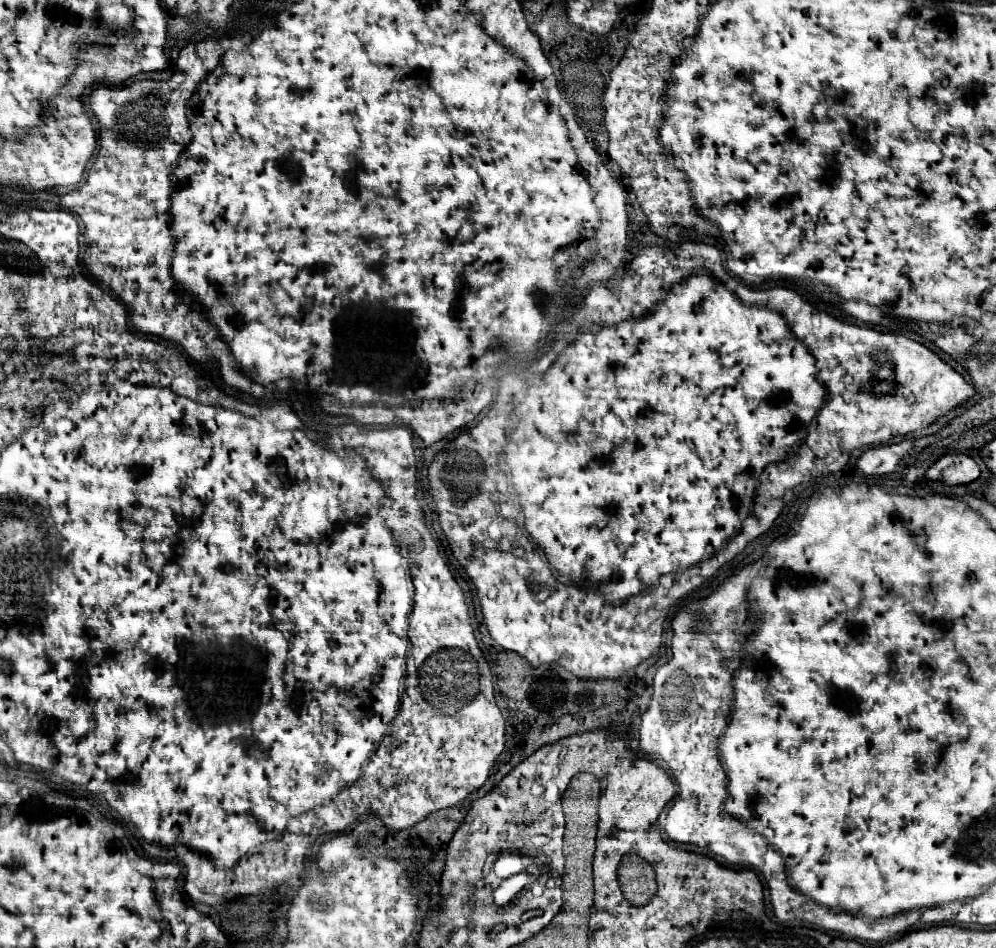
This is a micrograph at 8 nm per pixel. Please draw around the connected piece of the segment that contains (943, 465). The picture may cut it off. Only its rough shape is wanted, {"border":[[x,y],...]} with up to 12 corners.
{"border":[[962,452],[944,454],[928,480],[968,484],[980,476],[974,458]]}

